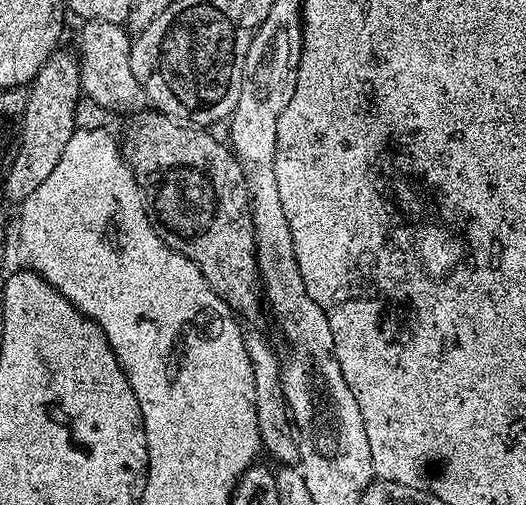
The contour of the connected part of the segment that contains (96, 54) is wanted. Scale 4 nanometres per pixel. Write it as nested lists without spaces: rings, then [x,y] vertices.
[[[89,19],[84,22],[81,34],[77,37],[77,45],[81,48],[81,92],[97,105],[105,109],[133,109],[141,101],[143,86],[135,79],[135,71],[131,71],[131,37],[118,22],[104,19]]]

